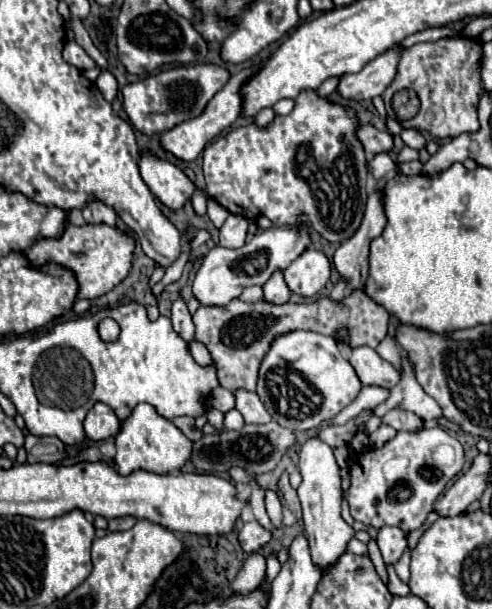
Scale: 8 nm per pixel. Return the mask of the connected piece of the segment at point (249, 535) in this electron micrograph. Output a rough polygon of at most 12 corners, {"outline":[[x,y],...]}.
{"outline":[[257,521],[243,523],[241,549],[259,551],[271,533]]}

